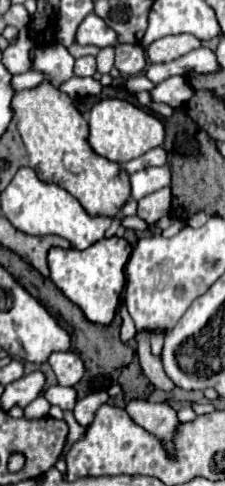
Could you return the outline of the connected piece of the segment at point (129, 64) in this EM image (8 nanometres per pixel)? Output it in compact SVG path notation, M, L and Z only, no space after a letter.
M120 43L116 47L116 63L114 67L122 73L122 75L138 75L146 69L146 57L144 57L144 49L136 43L136 45L124 45Z

